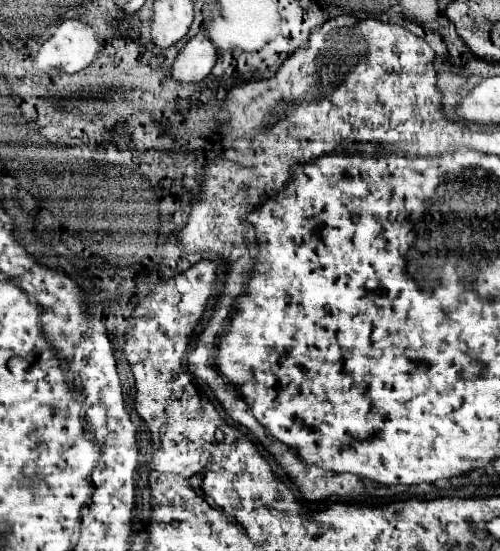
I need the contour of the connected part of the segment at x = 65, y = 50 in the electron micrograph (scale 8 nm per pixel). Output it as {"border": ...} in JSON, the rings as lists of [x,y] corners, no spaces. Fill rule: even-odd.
{"border":[[[65,19],[57,31],[41,45],[35,55],[35,67],[39,71],[55,69],[59,73],[77,73],[89,67],[101,53],[101,43],[93,35],[93,29],[77,23],[77,19]]]}

